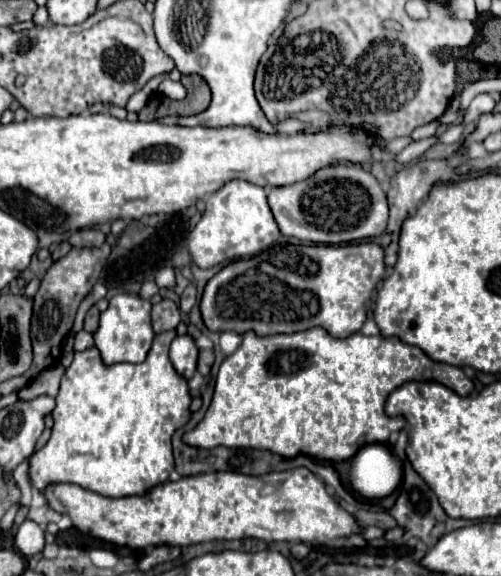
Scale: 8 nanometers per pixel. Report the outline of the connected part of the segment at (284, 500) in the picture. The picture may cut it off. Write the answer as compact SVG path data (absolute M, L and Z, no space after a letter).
M296 467L260 477L234 471L212 471L180 481L166 481L144 495L120 499L100 497L78 485L60 483L44 489L50 509L64 513L72 523L102 541L146 549L156 545L196 545L214 539L264 539L264 541L320 541L328 543L336 537L360 533L356 519L338 507L326 493L322 479L306 467Z

